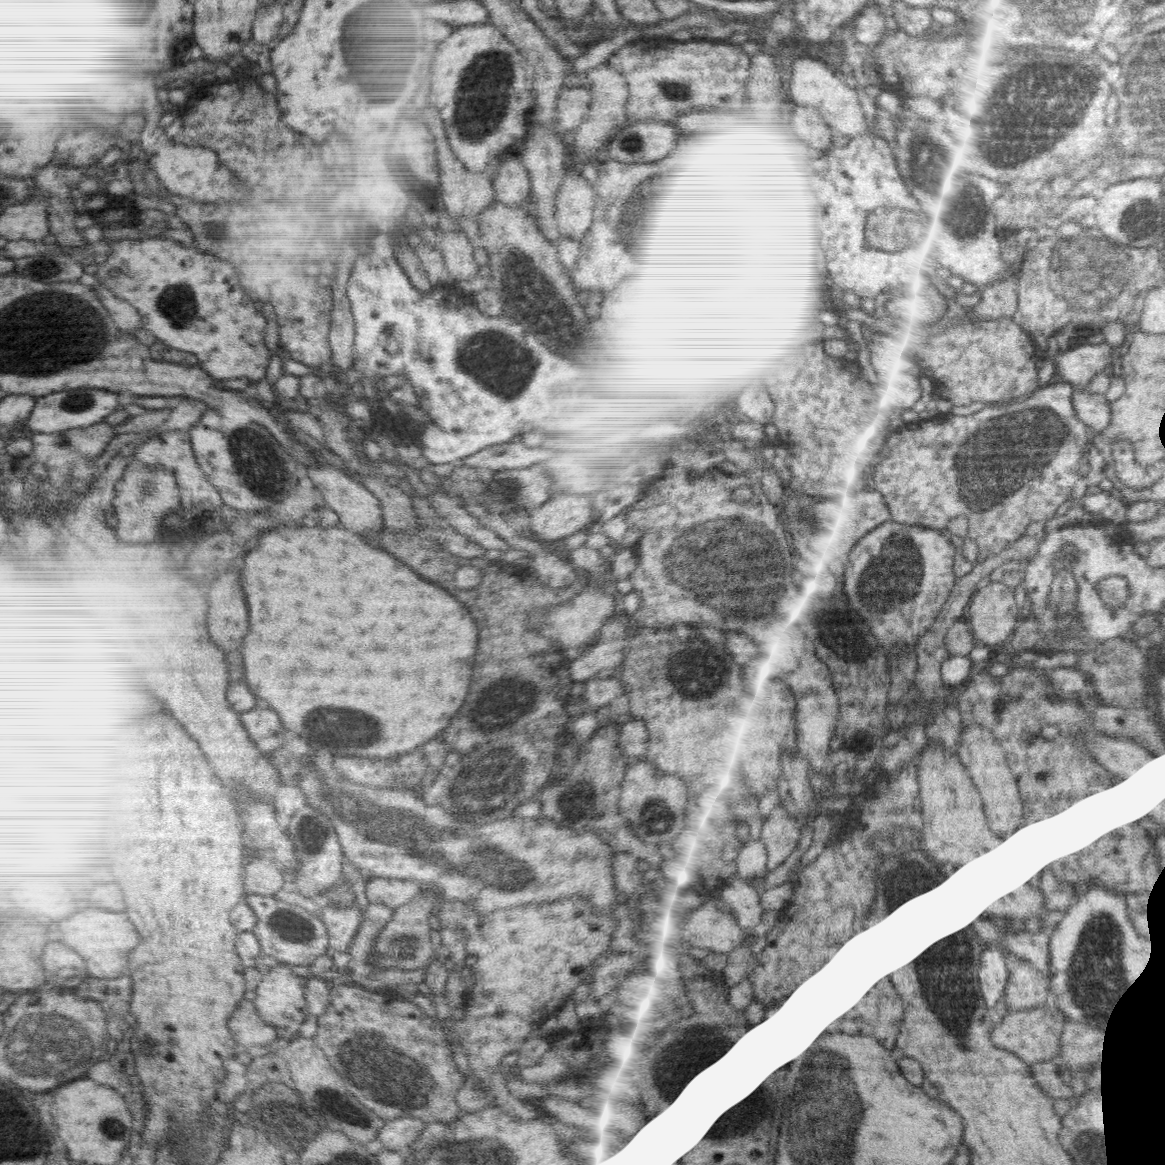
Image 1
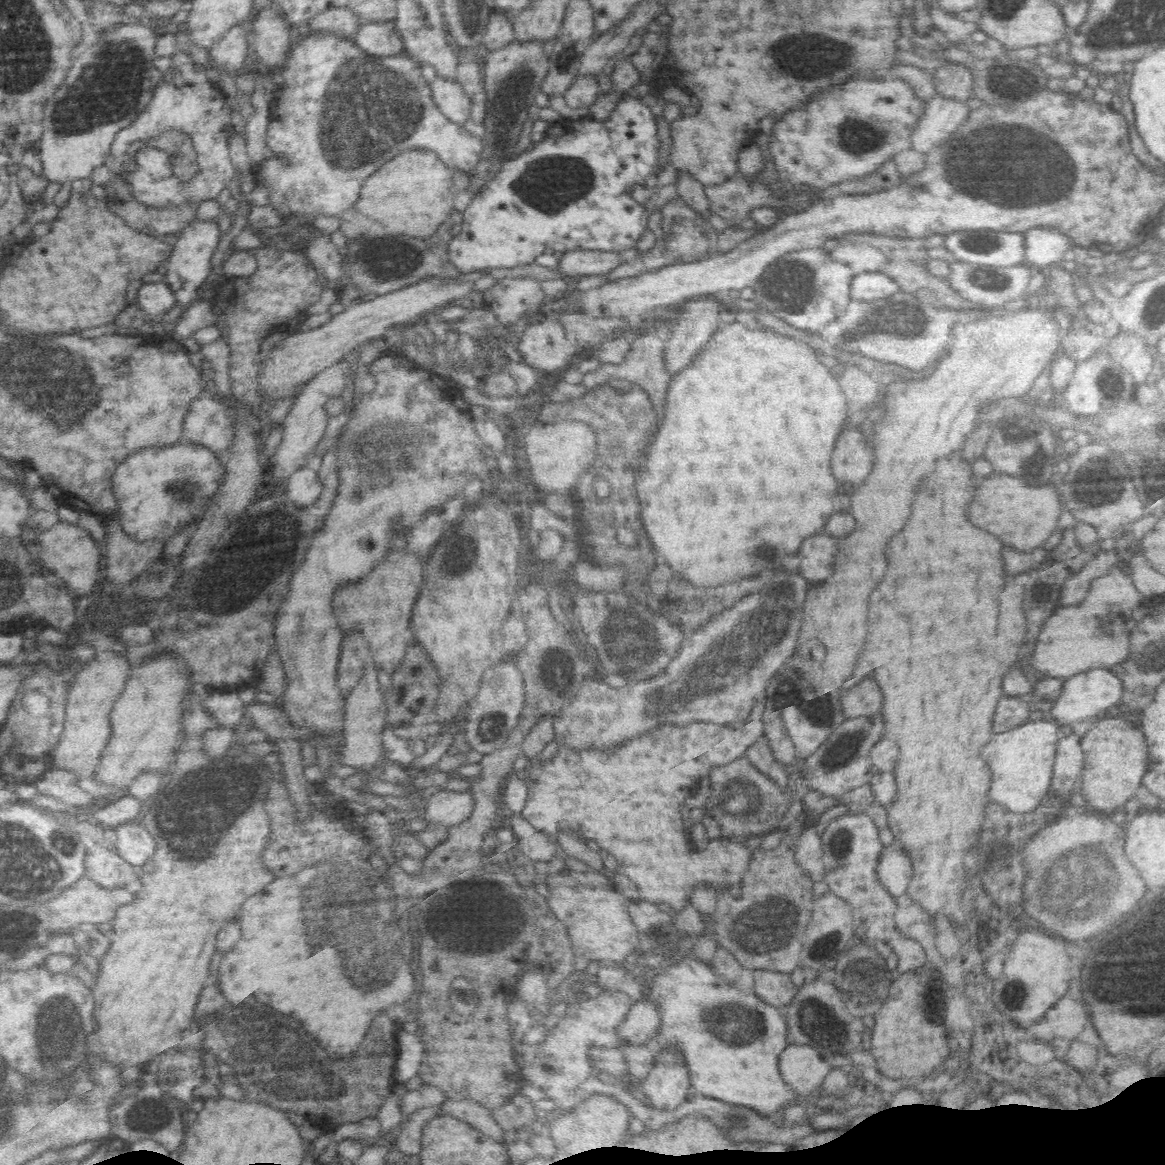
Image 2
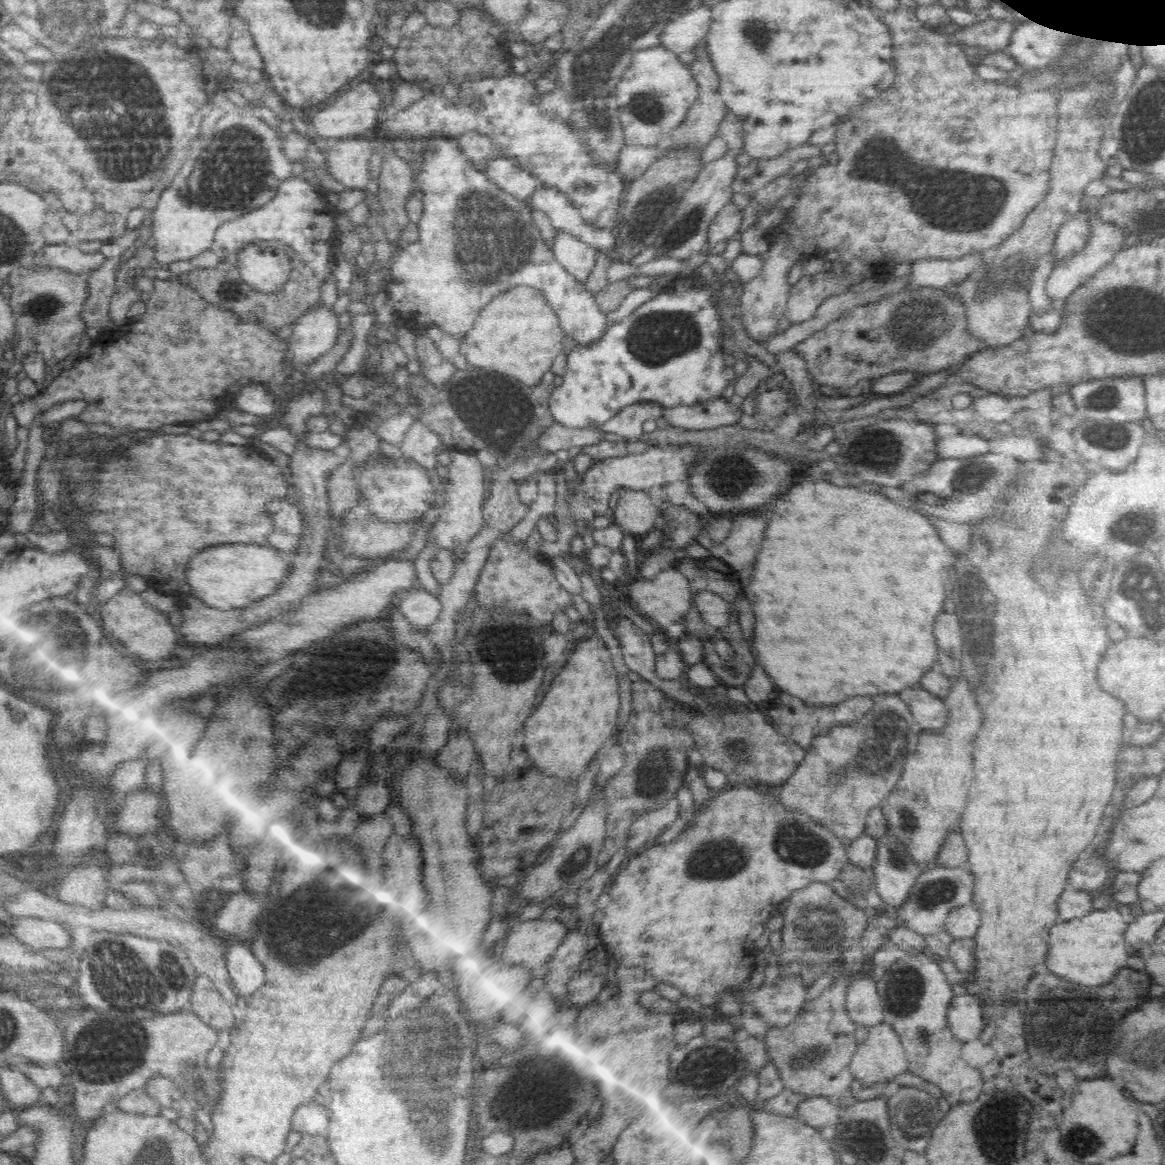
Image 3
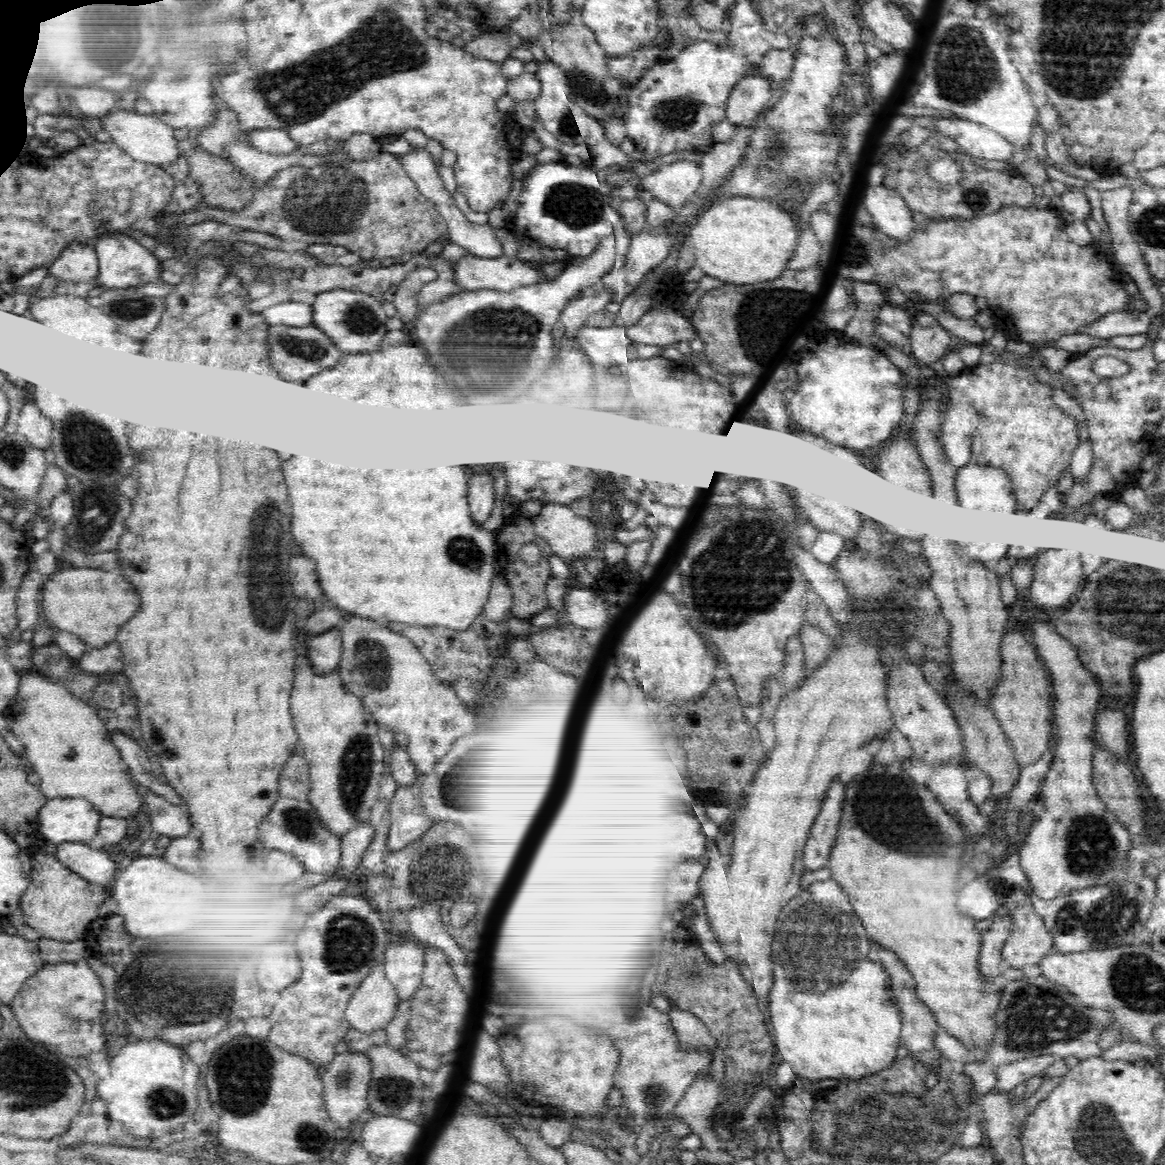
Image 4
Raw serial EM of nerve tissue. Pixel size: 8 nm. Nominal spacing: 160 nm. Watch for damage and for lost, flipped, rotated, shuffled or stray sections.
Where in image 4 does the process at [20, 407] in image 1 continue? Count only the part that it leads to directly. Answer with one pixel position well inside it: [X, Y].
[77, 264]

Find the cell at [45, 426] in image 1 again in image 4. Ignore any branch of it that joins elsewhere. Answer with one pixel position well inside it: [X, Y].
[125, 264]

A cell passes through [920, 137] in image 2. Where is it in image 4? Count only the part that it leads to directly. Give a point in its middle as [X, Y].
[148, 142]

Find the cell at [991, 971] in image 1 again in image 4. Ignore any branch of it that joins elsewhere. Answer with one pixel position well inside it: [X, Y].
[979, 899]

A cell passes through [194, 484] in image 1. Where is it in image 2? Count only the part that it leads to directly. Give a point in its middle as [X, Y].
[866, 287]

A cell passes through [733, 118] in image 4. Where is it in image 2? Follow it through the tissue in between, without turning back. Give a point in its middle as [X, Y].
[380, 37]

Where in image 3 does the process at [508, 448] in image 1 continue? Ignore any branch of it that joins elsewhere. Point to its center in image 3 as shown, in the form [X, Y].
[709, 416]

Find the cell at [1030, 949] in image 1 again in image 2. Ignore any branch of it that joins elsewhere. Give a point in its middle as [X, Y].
[124, 809]

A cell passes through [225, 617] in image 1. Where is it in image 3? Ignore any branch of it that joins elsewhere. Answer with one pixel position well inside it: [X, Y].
[949, 637]

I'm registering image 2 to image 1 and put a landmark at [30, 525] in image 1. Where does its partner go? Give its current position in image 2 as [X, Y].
[1024, 363]

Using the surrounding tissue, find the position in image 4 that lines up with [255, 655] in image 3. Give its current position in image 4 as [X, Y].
[963, 617]

